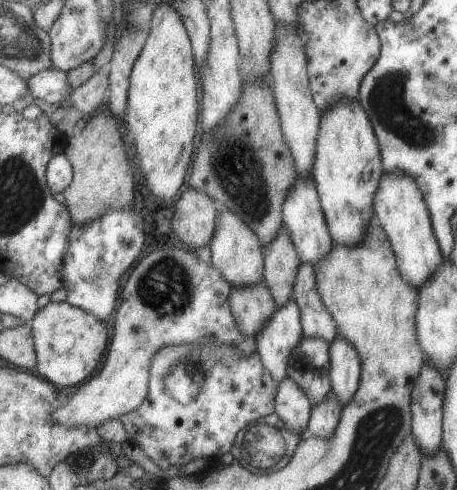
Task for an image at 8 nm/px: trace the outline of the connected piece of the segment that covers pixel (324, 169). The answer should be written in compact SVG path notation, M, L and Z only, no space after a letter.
M340 100L328 111L320 112L320 123L316 142L315 160L311 179L314 182L318 201L325 224L334 245L345 248L359 246L364 239L368 226L374 220L373 195L377 191L377 183L384 173L379 146L367 115L355 100Z

